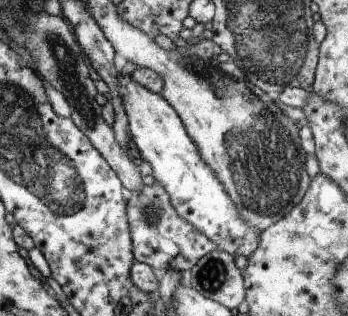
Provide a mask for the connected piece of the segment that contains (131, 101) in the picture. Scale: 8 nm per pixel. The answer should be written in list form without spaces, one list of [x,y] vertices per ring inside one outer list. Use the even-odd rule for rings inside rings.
[[[120,75],[119,94],[122,96],[127,118],[128,127],[132,133],[132,139],[142,155],[142,159],[152,166],[154,178],[158,180],[168,192],[171,204],[180,217],[190,222],[201,234],[208,236],[217,243],[220,250],[227,251],[230,255],[243,255],[248,257],[259,246],[259,233],[249,226],[239,214],[238,207],[231,200],[231,196],[225,191],[223,184],[218,180],[215,172],[204,163],[199,154],[194,140],[188,135],[186,125],[180,119],[178,112],[164,99],[162,94],[157,94],[142,84],[136,83],[129,76]]]

